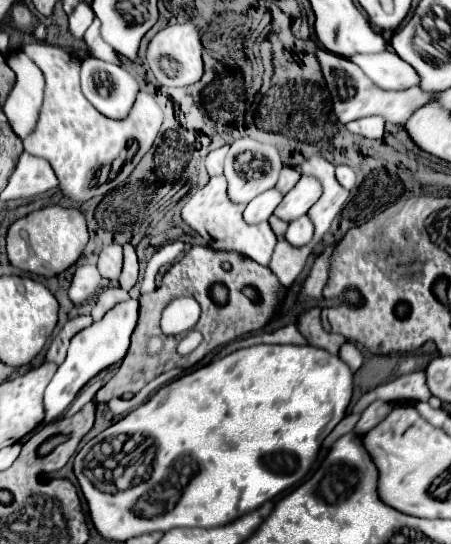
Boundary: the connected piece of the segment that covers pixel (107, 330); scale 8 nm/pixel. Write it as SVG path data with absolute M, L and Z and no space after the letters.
M128 299L124 303L118 303L114 309L110 309L98 323L92 323L90 327L86 327L84 331L74 335L74 339L70 341L66 361L58 367L56 375L52 377L52 381L44 393L44 407L46 407L46 419L44 421L46 423L58 419L70 407L70 403L74 401L78 391L92 377L96 377L104 369L110 369L116 363L122 363L122 359L128 351L128 345L130 345L130 335L136 327L136 319L138 319L138 301Z

